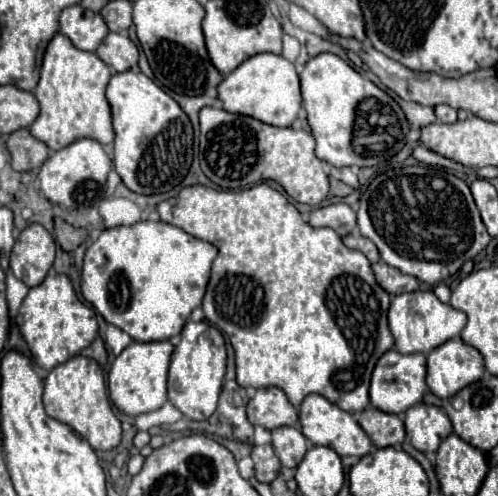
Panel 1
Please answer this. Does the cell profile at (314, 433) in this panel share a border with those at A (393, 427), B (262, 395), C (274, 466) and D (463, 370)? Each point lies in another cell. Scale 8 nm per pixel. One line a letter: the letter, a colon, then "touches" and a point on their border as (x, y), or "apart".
A: touches (363, 429)
B: touches (298, 416)
C: apart
D: apart

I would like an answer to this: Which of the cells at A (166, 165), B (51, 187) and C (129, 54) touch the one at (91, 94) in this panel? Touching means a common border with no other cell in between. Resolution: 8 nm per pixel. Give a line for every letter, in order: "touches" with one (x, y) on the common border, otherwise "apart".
A: touches (110, 109)
B: touches (81, 138)
C: touches (103, 61)

